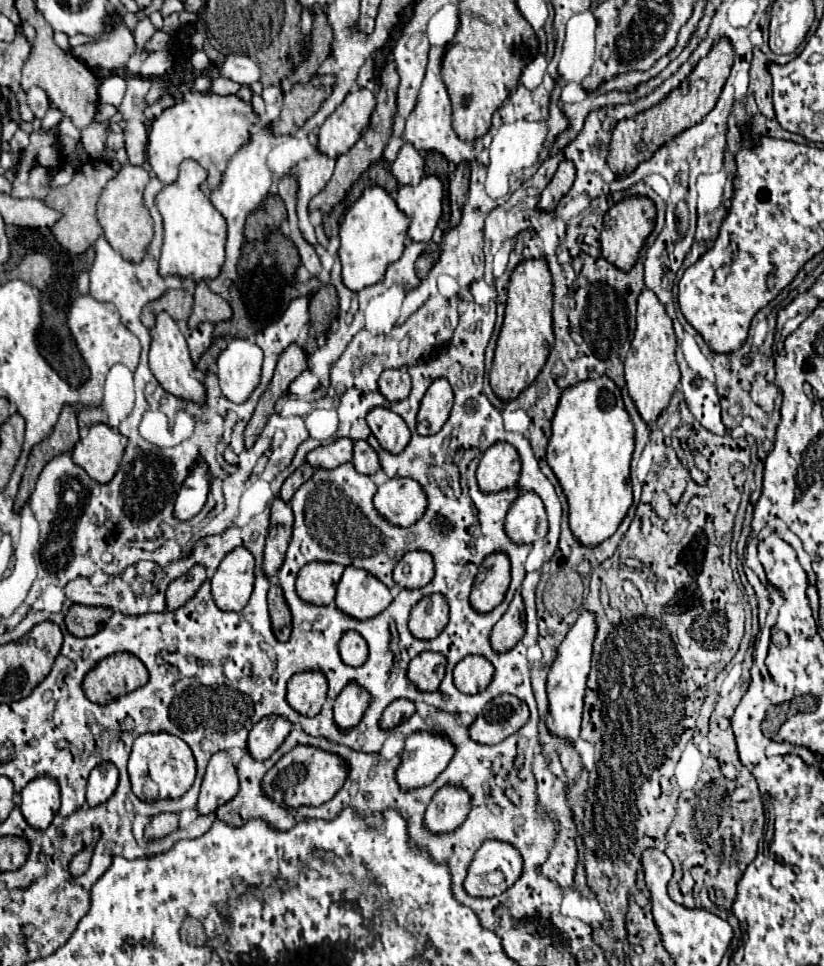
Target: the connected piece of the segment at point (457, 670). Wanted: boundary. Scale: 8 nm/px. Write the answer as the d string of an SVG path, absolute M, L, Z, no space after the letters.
M470 655L470 657L464 657L454 667L454 685L458 691L466 695L474 695L484 691L490 685L492 673L494 673L494 667L490 665L490 661L478 655Z

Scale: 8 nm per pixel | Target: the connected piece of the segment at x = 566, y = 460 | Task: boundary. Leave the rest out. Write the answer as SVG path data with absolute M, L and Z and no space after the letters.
M608 377L582 381L562 393L552 419L548 465L568 499L570 531L584 547L596 547L616 533L632 507L630 459L634 453L634 427L624 409L620 389Z

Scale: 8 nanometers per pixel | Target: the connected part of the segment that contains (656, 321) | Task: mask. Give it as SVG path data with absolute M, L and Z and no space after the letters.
M644 289L638 297L636 331L624 367L626 367L628 393L640 417L646 421L650 429L654 427L660 413L670 405L670 399L680 383L680 369L674 359L674 349L676 349L676 335L672 329L672 321L666 315L664 305L658 301L658 297L650 289Z

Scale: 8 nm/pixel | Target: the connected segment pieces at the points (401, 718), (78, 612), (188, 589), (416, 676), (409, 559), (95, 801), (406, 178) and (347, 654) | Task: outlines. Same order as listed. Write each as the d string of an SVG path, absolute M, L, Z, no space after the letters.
M392 701L384 713L382 713L382 719L380 719L380 727L382 729L396 729L400 723L404 723L406 719L410 719L414 715L414 703L410 701Z
M72 605L66 615L66 627L68 633L74 637L92 637L94 633L98 633L98 629L104 629L110 617L110 609L90 609L84 605Z
M194 565L186 575L172 581L166 589L166 609L176 611L182 605L186 605L196 595L206 577L208 577L206 569L202 565Z
M420 653L408 665L408 679L422 693L432 693L438 689L444 677L446 659L440 653Z
M406 553L394 567L394 583L402 589L420 589L434 579L434 563L428 553Z
M98 765L90 777L86 787L86 803L90 807L98 807L106 803L118 787L118 769L114 765Z
M404 143L396 161L392 163L392 175L400 185L418 185L418 181L424 177L424 159L410 143Z
M344 633L340 641L340 657L350 667L360 667L366 663L368 647L358 633Z

